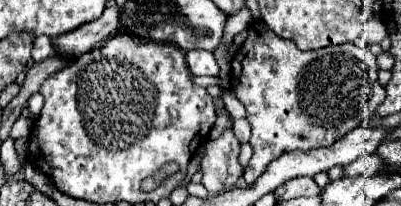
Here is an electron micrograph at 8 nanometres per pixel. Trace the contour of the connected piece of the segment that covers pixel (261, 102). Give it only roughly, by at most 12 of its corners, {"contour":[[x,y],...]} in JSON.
{"contour":[[265,22],[231,58],[253,158],[331,146],[385,100],[378,44],[301,52]]}

